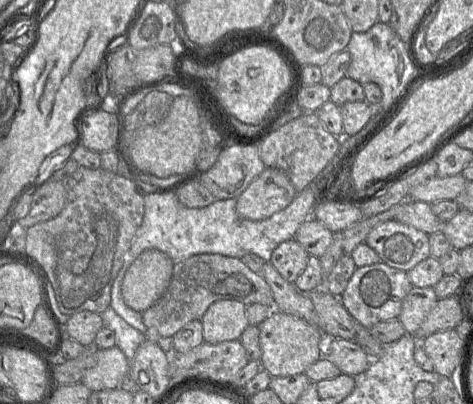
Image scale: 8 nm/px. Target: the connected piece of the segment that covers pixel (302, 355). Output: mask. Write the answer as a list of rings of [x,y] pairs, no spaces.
[[[279,310],[272,313],[258,325],[262,350],[261,367],[271,377],[285,377],[304,373],[324,356],[325,335],[322,331],[292,314]]]

